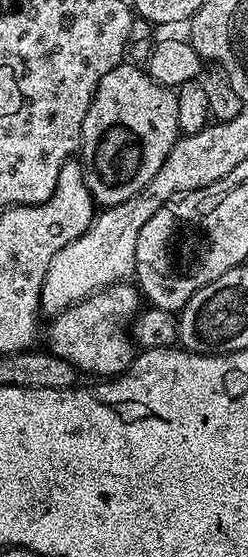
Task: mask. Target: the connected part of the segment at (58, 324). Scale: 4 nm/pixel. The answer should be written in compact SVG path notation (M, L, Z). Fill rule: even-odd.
M123 281L108 286L49 321L52 323L48 326L47 349L75 366L77 371L100 374L96 376L104 380L119 376L134 357L134 339L130 327L141 309L142 295L135 285Z

